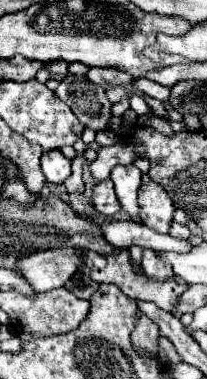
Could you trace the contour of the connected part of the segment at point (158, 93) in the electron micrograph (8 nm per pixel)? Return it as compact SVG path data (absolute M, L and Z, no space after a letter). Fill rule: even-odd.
M145 77L134 78L132 86L161 102L166 102L169 100L169 88L163 87L162 85L159 85L158 83L155 83Z

